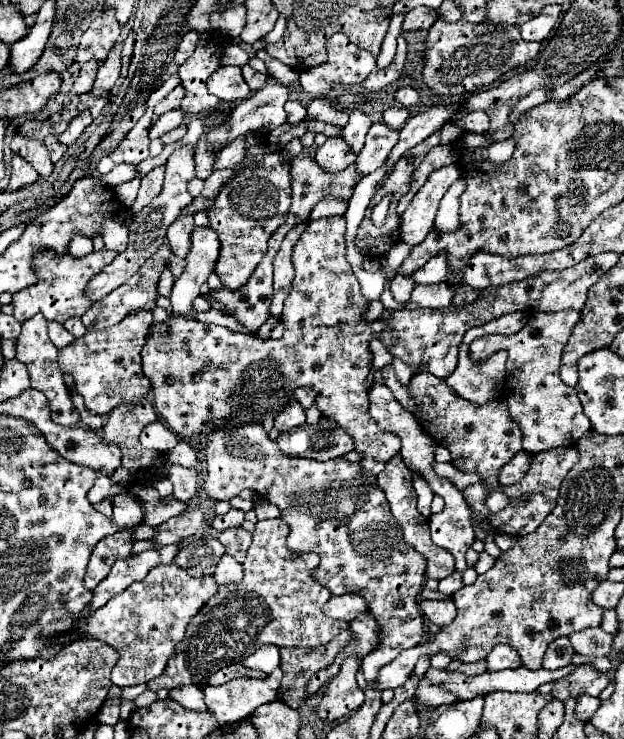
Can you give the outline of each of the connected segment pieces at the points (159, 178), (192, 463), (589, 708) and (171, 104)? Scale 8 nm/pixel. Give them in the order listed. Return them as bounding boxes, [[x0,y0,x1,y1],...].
[[130,167,164,213],[168,441,198,467],[576,695,600,721],[154,85,184,115]]

